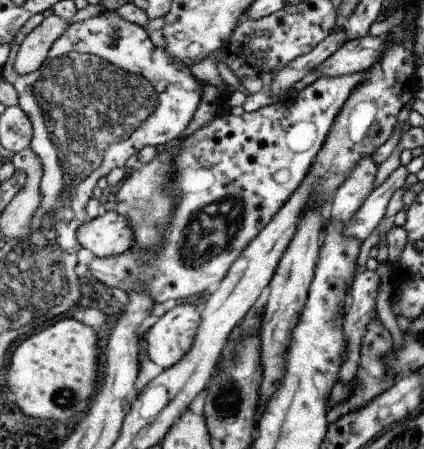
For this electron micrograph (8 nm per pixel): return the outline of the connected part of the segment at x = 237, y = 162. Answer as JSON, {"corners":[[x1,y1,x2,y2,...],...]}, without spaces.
{"corners":[[363,73,319,77,293,100,279,101,241,116,228,114,218,117,196,134,183,137,184,152,174,164,178,174,174,177,172,189,180,189,181,193,176,199,176,212,163,249,159,253,153,250,151,253,133,253,130,250,120,256,96,257,84,269,109,288,119,287,125,292,143,289,151,293,157,303,200,296,213,284,221,284,251,242,274,220,308,178,335,116,363,80]]}

